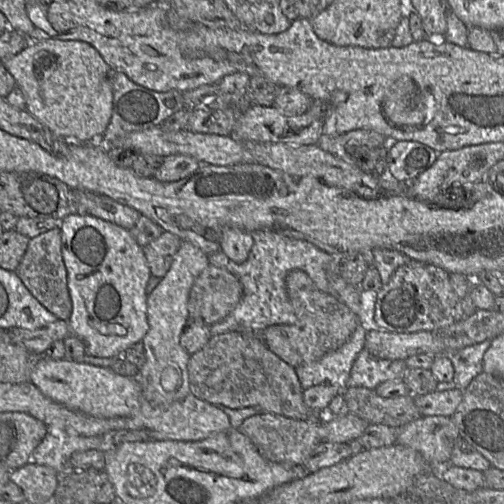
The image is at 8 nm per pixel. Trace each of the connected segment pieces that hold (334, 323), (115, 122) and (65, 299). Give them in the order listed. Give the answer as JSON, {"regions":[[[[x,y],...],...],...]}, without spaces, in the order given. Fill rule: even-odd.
{"regions":[[[[291,270],[286,276],[285,283],[296,320],[292,324],[270,325],[259,335],[273,353],[296,368],[342,346],[357,328],[360,318],[337,297],[318,289],[303,270]]],[[[110,69],[109,77],[113,88],[113,109],[110,122],[101,138],[105,147],[113,146],[121,138],[132,132],[138,132],[159,126],[172,114],[183,109],[183,93],[177,90],[157,92],[134,83],[118,70]]],[[[59,227],[52,228],[29,239],[27,250],[16,273],[31,294],[58,319],[68,320],[72,312],[72,300],[67,286],[67,269],[62,254],[62,233]]]]}

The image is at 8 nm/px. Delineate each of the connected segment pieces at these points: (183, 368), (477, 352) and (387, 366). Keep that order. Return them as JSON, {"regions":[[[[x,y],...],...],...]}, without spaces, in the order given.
{"regions":[[[[182,240],[171,266],[147,297],[149,330],[143,337],[146,361],[137,379],[142,395],[154,405],[168,405],[183,400],[190,391],[188,363],[190,354],[180,344],[181,332],[189,319],[187,302],[191,287],[209,265],[208,255],[189,241]]],[[[491,339],[484,340],[458,351],[446,354],[453,364],[455,388],[465,391],[474,377],[483,371],[483,357],[491,345]]],[[[363,348],[352,365],[348,387],[363,387],[374,390],[385,381],[402,380],[405,369],[404,360],[375,358],[366,348]]]]}

